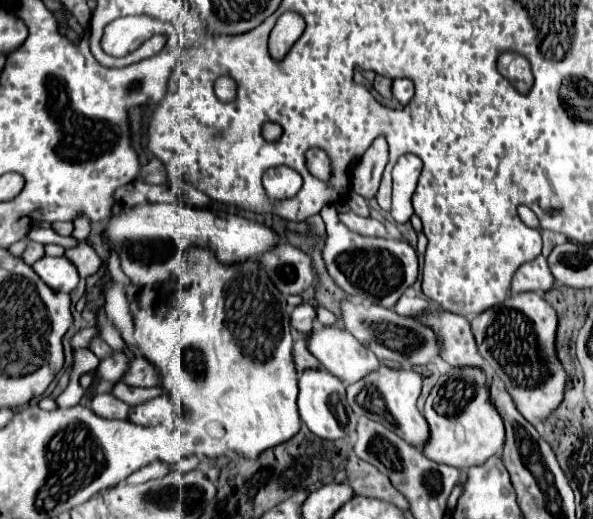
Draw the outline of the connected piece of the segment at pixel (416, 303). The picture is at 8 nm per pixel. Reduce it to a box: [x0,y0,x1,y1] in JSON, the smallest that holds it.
[396,297,430,317]

